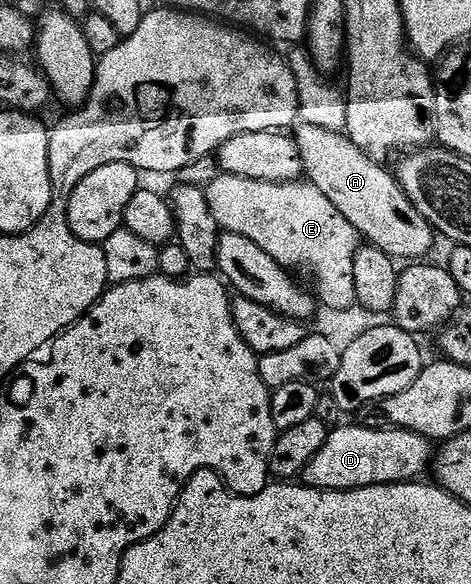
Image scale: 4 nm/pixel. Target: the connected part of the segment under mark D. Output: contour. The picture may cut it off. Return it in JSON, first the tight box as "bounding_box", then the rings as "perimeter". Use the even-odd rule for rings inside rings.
{"bounding_box":[302,426,434,490],"perimeter":[[[344,426],[341,430],[333,429],[328,435],[326,444],[314,456],[314,460],[305,468],[302,475],[303,485],[311,486],[313,490],[357,490],[358,488],[370,488],[371,486],[393,486],[396,482],[410,482],[421,477],[420,473],[429,469],[434,458],[434,446],[429,439],[421,437],[420,434],[411,434],[408,430],[398,430],[395,428],[372,428],[376,430],[366,430],[362,426]]]}

